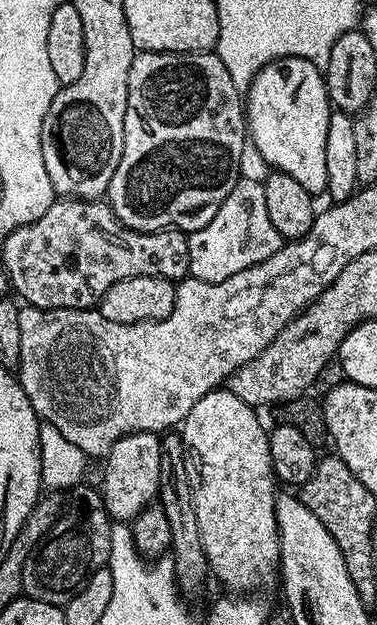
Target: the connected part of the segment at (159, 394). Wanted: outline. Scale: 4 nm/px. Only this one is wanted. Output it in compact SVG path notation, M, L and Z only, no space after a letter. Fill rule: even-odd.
M330 242L326 246L318 246L318 250L287 250L284 246L278 250L270 259L258 263L254 267L246 268L234 276L229 276L220 283L201 282L198 278L187 276L177 283L176 286L176 304L174 311L163 320L163 322L143 322L141 326L125 326L116 324L108 320L97 309L89 310L43 310L38 314L39 318L35 320L34 327L29 327L28 338L34 343L29 343L28 349L23 353L20 359L22 365L22 374L20 370L20 381L28 400L34 406L34 411L38 413L39 419L51 422L56 429L67 438L76 448L81 450L83 455L94 458L105 459L114 448L114 443L119 442L126 434L133 434L139 430L149 430L151 432L166 432L171 429L169 420L172 416L172 410L176 404L191 406L197 403L203 396L215 388L221 387L229 379L235 370L239 370L246 362L252 360L264 349L264 343L267 341L268 333L266 329L275 322L275 327L281 328L300 310L304 310L311 302L322 294L327 286L332 284L340 272L346 266L346 254L342 250L334 250Z

